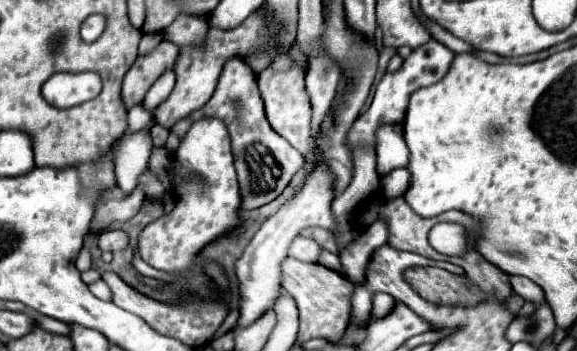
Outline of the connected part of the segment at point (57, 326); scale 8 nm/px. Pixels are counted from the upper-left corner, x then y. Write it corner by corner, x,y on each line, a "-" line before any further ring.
36,315
36,323
38,323
42,329
46,329
46,331
60,333
60,335
70,335
68,323
62,323
62,321
56,321
56,319
48,319
48,317
42,317
42,315

